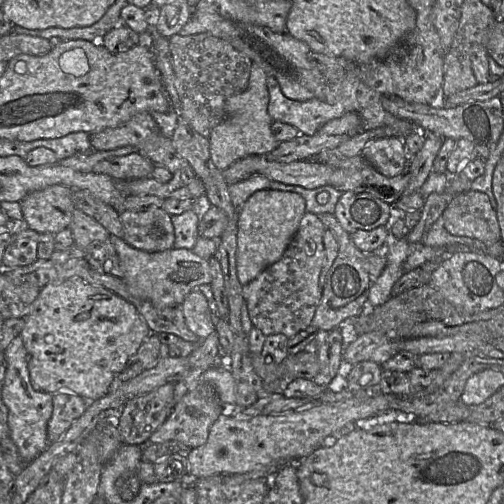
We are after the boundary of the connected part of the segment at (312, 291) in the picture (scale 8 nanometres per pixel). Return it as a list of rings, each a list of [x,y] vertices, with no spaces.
[[[306,212],[281,259],[242,286],[252,324],[266,337],[283,334],[291,338],[311,325],[322,298],[319,276],[325,257],[325,229],[317,215]]]

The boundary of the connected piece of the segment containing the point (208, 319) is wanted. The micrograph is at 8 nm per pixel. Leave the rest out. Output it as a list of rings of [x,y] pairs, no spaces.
[[[195,289],[187,295],[181,305],[181,309],[188,328],[200,340],[204,340],[216,332],[208,301],[198,289]]]

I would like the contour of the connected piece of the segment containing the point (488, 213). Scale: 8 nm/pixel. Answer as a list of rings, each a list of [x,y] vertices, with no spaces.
[[[469,190],[455,195],[445,208],[442,218],[446,230],[455,236],[465,236],[495,243],[501,240],[497,213],[487,194]]]

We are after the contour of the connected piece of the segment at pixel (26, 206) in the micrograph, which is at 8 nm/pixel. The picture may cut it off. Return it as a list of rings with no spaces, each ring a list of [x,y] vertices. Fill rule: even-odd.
[[[56,184],[33,191],[21,201],[25,226],[41,233],[56,234],[69,228],[73,211],[74,189]]]

